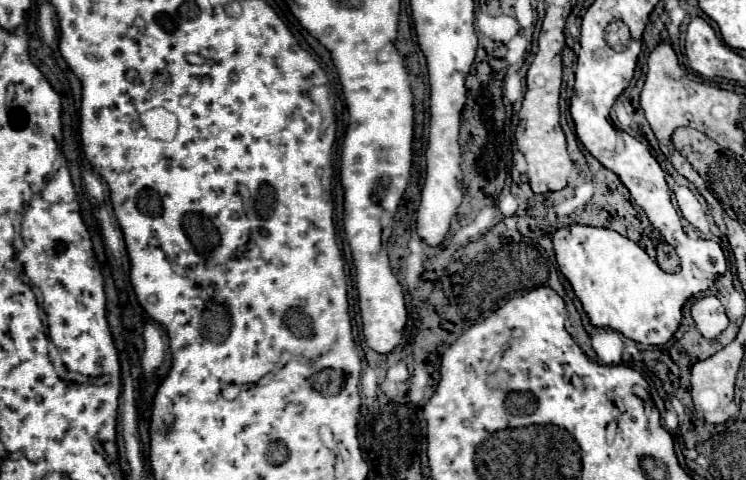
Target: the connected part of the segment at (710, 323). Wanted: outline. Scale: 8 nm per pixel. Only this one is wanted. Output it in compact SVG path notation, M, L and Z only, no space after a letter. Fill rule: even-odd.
M705 296L699 298L693 306L691 306L691 316L695 320L697 330L713 340L717 338L729 324L729 318L725 314L725 308L721 306L721 302L715 296Z

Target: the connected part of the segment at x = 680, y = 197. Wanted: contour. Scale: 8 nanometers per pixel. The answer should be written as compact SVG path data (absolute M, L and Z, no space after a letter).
M679 186L679 190L675 192L675 198L677 198L683 218L689 220L699 232L707 234L709 232L709 216L705 212L705 208L701 206L701 202L697 200L697 196L687 186Z

